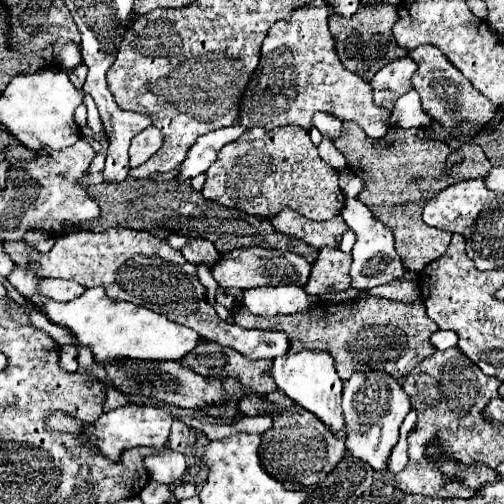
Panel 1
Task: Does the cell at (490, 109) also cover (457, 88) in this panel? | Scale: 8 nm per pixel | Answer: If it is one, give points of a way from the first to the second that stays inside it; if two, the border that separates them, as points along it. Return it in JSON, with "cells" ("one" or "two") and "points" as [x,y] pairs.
{"cells":"one","points":[[474,99]]}

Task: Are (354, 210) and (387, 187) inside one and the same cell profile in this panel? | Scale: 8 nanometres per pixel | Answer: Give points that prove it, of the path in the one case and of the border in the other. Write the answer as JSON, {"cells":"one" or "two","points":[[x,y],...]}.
{"cells":"two","points":[[359,198],[371,210],[377,220],[380,220],[393,231],[395,248],[408,270]]}

